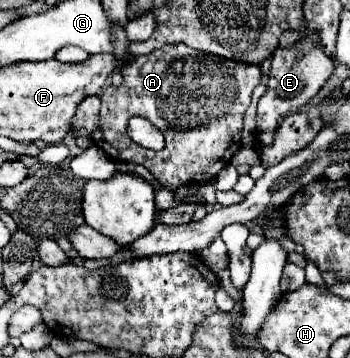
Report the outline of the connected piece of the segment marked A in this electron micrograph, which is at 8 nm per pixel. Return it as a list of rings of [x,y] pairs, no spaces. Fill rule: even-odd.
[[[181,43],[181,45],[167,45],[155,49],[149,55],[139,55],[137,59],[121,67],[121,75],[123,75],[123,83],[119,87],[109,85],[101,93],[101,115],[99,115],[97,131],[91,135],[93,143],[101,147],[113,161],[145,165],[165,187],[177,189],[181,185],[211,183],[215,175],[225,165],[229,165],[231,157],[241,147],[243,113],[251,103],[253,89],[261,83],[259,65],[223,59],[219,55],[195,51]],[[133,115],[149,119],[165,135],[165,147],[161,151],[137,147],[137,143],[129,139],[127,121]]]

